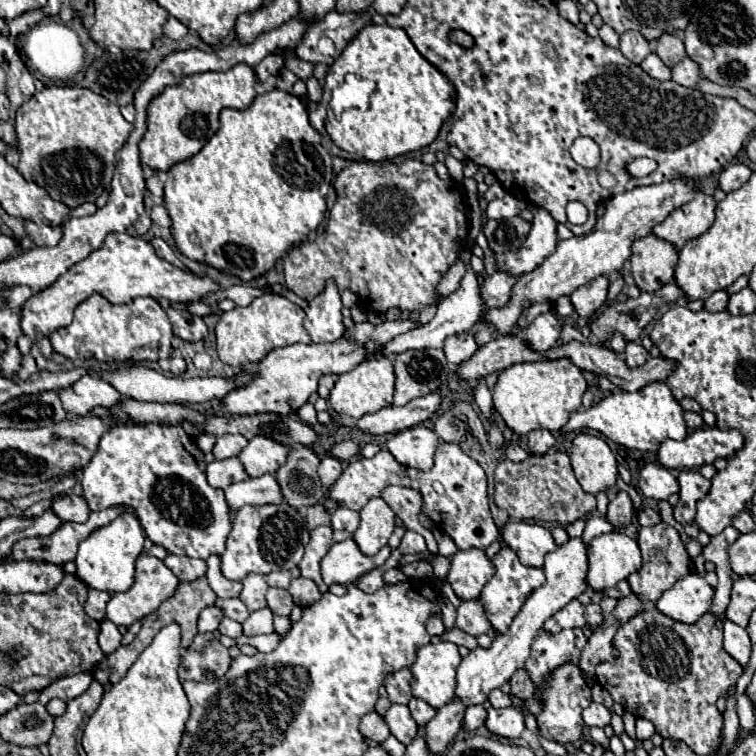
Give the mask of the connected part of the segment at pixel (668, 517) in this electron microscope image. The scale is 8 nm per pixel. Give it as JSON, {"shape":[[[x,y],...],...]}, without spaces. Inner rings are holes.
{"shape":[[[660,500],[658,502],[658,510],[662,518],[662,521],[667,523],[668,525],[673,526],[679,532],[681,539],[684,545],[686,546],[688,536],[685,533],[682,525],[680,523],[677,523],[677,521],[675,521],[674,516],[673,516],[673,507],[668,503],[668,501]]]}

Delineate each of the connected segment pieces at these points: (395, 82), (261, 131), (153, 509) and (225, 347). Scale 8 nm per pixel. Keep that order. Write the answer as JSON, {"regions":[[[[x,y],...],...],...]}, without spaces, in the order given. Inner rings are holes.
{"regions":[[[[367,23],[359,29],[329,67],[325,97],[329,97],[331,89],[335,89],[347,73],[376,82],[377,90],[373,93],[371,107],[367,111],[349,109],[341,115],[341,121],[337,121],[329,111],[325,129],[339,149],[357,153],[367,161],[387,161],[431,145],[443,121],[455,109],[453,83],[415,49],[403,29],[375,23]]],[[[281,89],[265,91],[243,111],[223,109],[219,121],[219,131],[197,155],[175,163],[167,171],[165,209],[169,203],[173,239],[185,257],[207,263],[241,281],[251,281],[265,275],[291,247],[305,241],[311,231],[317,231],[325,217],[327,205],[319,191],[319,177],[315,177],[311,161],[311,157],[323,157],[321,135],[311,127],[307,109],[299,97]]],[[[121,425],[119,429],[111,427],[99,441],[99,447],[83,469],[81,485],[83,485],[83,499],[87,501],[91,511],[101,511],[113,505],[131,505],[137,511],[137,517],[147,533],[147,537],[155,543],[165,547],[169,553],[187,555],[207,559],[209,555],[223,555],[225,553],[225,539],[231,531],[231,513],[221,489],[209,487],[205,479],[205,461],[203,453],[195,449],[191,453],[187,447],[195,447],[193,439],[181,427],[161,427],[161,425],[145,425],[145,427],[127,427]],[[185,533],[187,545],[177,545],[175,535]]],[[[261,295],[251,301],[247,307],[235,307],[225,311],[215,327],[217,335],[217,353],[219,359],[231,367],[239,367],[245,363],[257,363],[269,349],[285,347],[293,343],[311,343],[305,327],[303,327],[305,311],[279,295]]]]}

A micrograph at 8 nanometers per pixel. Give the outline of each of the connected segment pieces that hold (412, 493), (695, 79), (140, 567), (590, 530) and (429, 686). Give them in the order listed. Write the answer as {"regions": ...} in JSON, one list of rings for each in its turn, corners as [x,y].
{"regions":[[[[387,487],[381,497],[385,499],[385,503],[393,509],[393,513],[405,523],[407,529],[417,531],[419,535],[425,537],[427,541],[427,549],[431,553],[437,553],[437,541],[431,535],[429,529],[425,529],[419,523],[419,513],[423,511],[423,497],[417,489],[407,489],[407,487]]],[[[685,57],[685,61],[679,61],[671,69],[671,73],[673,73],[673,81],[683,85],[683,87],[695,87],[701,81],[699,65],[693,59],[689,59],[689,57]]],[[[143,553],[141,557],[137,557],[137,563],[135,563],[135,583],[133,583],[133,587],[125,593],[113,593],[111,595],[111,599],[107,603],[107,611],[105,611],[107,619],[113,621],[115,625],[129,627],[137,619],[151,615],[161,605],[161,601],[165,601],[165,597],[171,597],[175,593],[177,585],[179,585],[179,579],[173,575],[171,569],[165,567],[165,563],[161,559]]],[[[593,515],[593,517],[589,517],[589,519],[587,519],[587,527],[585,527],[583,535],[581,535],[581,541],[589,543],[593,537],[603,535],[603,533],[611,533],[611,531],[613,531],[613,525],[611,525],[605,517]]],[[[449,641],[427,643],[417,649],[415,661],[409,667],[413,675],[413,697],[423,699],[433,709],[447,705],[453,699],[455,671],[461,663],[457,645]]]]}

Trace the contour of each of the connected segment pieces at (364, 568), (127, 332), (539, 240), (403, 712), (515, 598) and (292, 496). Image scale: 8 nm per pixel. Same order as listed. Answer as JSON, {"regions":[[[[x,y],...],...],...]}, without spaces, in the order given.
{"regions":[[[[345,539],[341,543],[333,543],[327,555],[321,559],[321,577],[327,585],[333,583],[355,583],[361,575],[381,567],[391,555],[391,547],[385,545],[377,555],[363,555],[353,539]]],[[[91,295],[75,309],[73,323],[57,329],[49,339],[57,353],[67,359],[95,359],[101,363],[145,363],[171,355],[171,325],[151,297],[137,297],[131,305],[109,305],[101,295]]],[[[529,203],[527,209],[533,213],[533,229],[525,245],[517,253],[495,255],[497,269],[509,269],[509,273],[517,273],[517,277],[533,271],[557,247],[557,221],[551,213],[533,203]]],[[[391,705],[385,713],[385,721],[391,729],[391,735],[403,745],[409,745],[415,739],[417,723],[413,721],[407,705]]],[[[503,545],[497,555],[491,559],[493,567],[495,567],[495,573],[493,577],[487,581],[487,585],[483,587],[481,595],[479,595],[479,601],[483,603],[485,607],[485,615],[493,627],[495,633],[505,633],[513,621],[513,617],[519,613],[519,609],[523,607],[523,603],[527,601],[527,597],[545,583],[545,575],[543,575],[543,569],[537,569],[537,567],[527,567],[527,565],[521,565],[521,561],[517,559],[517,555],[507,547]]],[[[291,449],[285,465],[275,471],[281,495],[293,509],[311,507],[325,499],[317,465],[319,457],[313,449]]]]}

